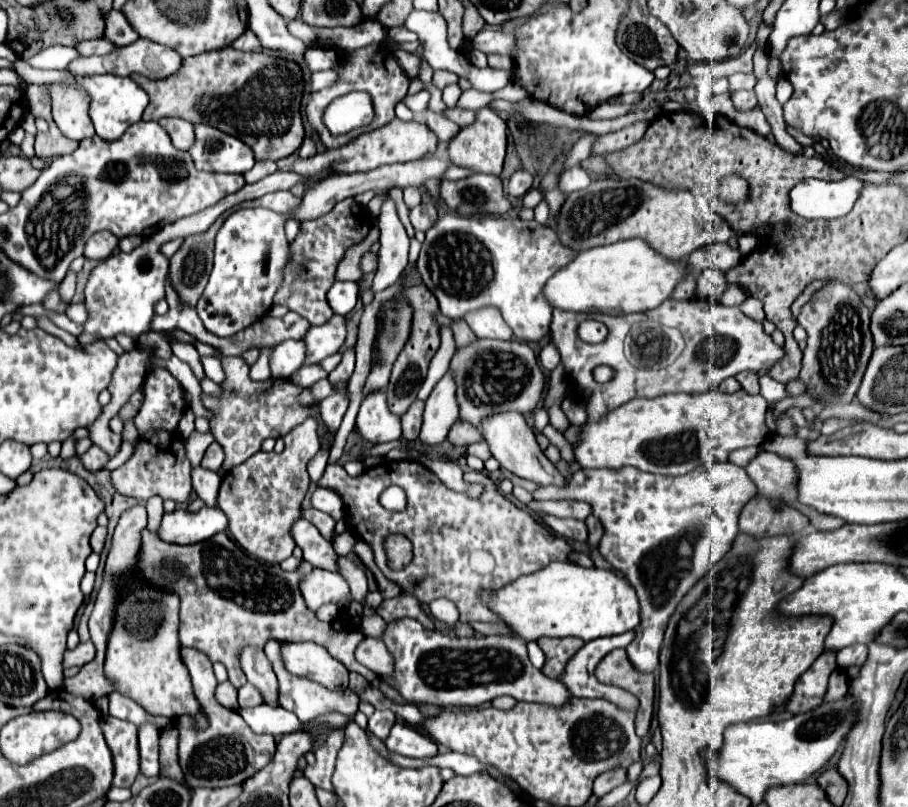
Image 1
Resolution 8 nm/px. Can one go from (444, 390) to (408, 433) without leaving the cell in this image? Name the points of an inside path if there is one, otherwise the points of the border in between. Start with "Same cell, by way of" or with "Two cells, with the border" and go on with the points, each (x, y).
Two cells, with the border (419, 438), (421, 427), (423, 426), (423, 413), (425, 410), (425, 402)

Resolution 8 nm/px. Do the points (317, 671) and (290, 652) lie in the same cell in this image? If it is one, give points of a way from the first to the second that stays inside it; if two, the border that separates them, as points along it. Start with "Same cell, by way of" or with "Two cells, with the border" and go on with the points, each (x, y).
Same cell, by way of (305, 658)

